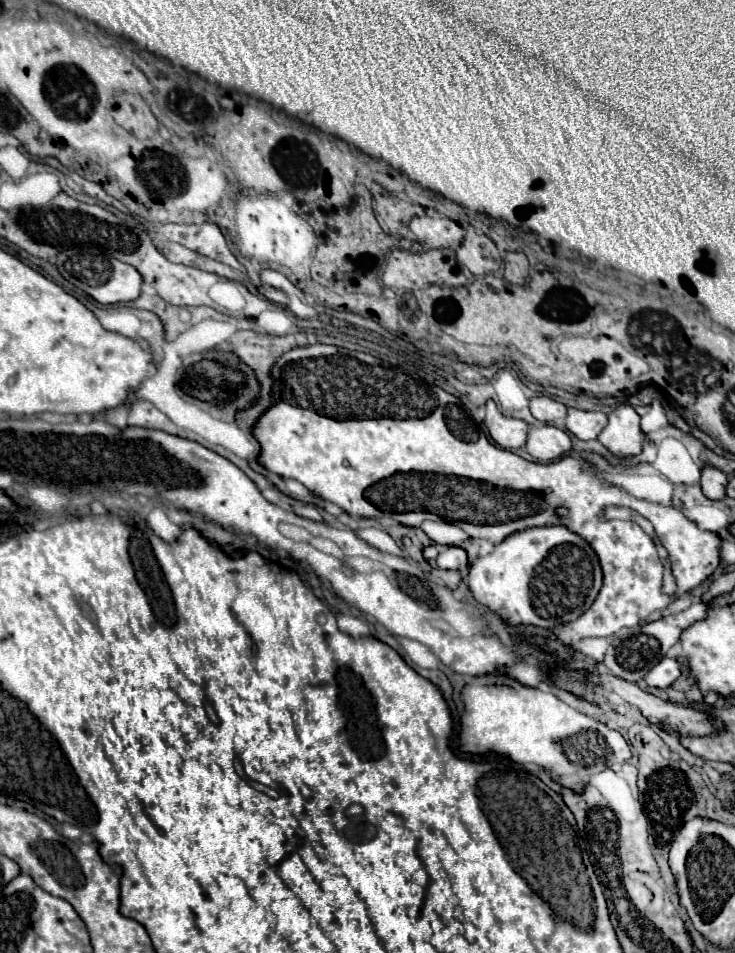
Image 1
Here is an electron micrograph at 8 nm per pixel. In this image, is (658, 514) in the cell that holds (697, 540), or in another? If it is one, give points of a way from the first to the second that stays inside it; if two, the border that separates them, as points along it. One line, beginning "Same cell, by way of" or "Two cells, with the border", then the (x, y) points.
Same cell, by way of (680, 523)

